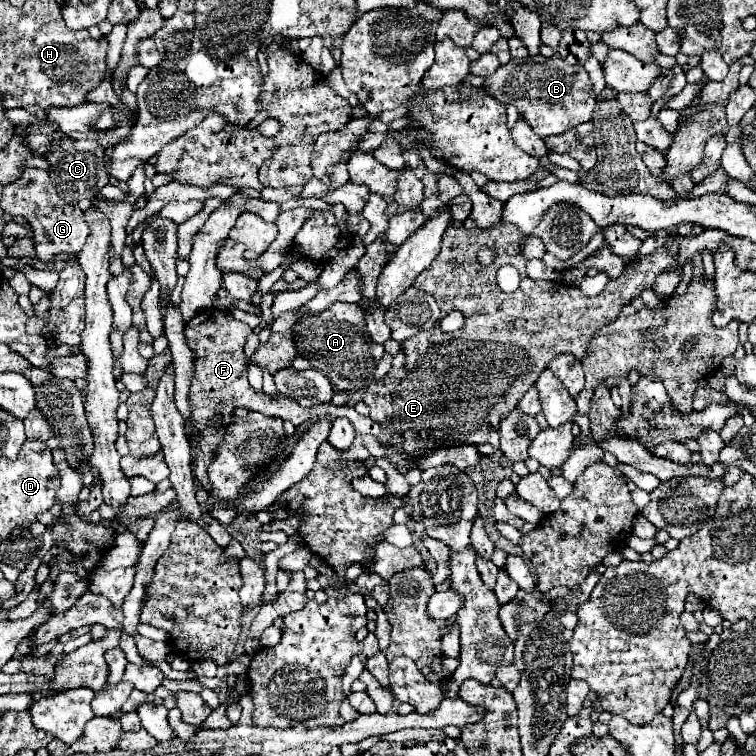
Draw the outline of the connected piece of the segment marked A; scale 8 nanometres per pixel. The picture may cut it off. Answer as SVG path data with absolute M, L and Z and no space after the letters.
M336 301L328 305L320 315L298 311L298 321L294 323L294 345L298 353L312 363L332 385L340 391L364 393L374 381L376 365L384 355L384 347L370 343L370 335L364 321L364 309L358 303Z

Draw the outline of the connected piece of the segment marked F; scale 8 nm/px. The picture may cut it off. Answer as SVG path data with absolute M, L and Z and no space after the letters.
M204 309L196 317L192 317L190 323L186 323L186 329L184 329L186 343L190 345L190 349L196 355L196 375L192 379L190 395L188 395L190 411L192 411L188 437L192 441L198 441L198 447L192 457L192 469L194 469L196 479L208 481L206 469L210 465L210 459L214 459L214 453L218 451L218 445L222 443L222 437L226 435L228 425L234 423L234 409L236 407L246 407L246 409L250 407L252 411L258 411L258 413L272 413L274 417L290 421L296 427L304 421L320 419L326 415L346 417L352 421L356 431L368 431L368 435L372 435L376 441L384 441L382 425L374 423L370 417L364 419L362 415L356 415L354 407L350 407L350 405L336 407L332 403L326 403L326 405L304 409L296 401L290 401L290 399L282 397L280 393L268 395L264 391L254 391L248 385L248 377L246 377L248 361L244 355L244 345L246 345L246 339L250 333L252 333L252 329L246 323L236 321L230 311L224 313L222 309Z

